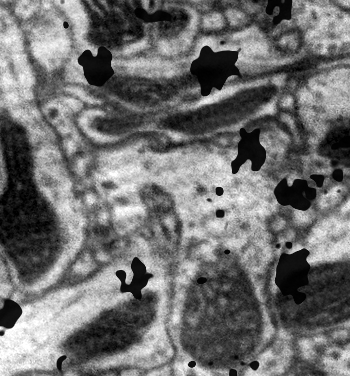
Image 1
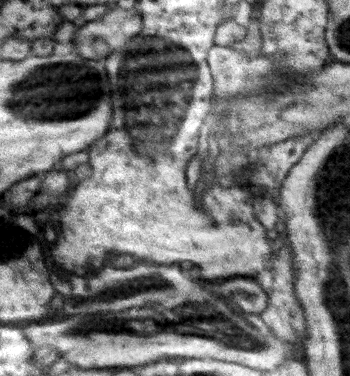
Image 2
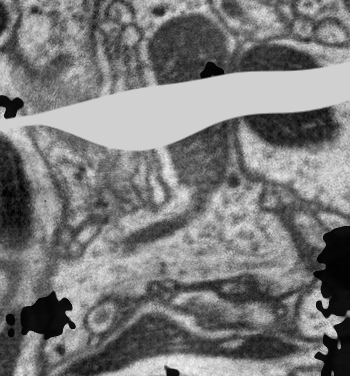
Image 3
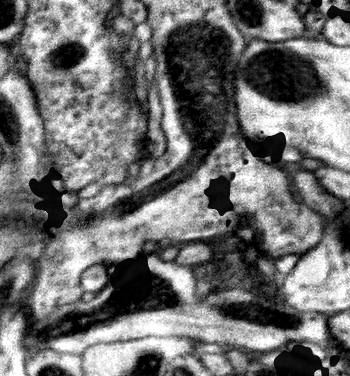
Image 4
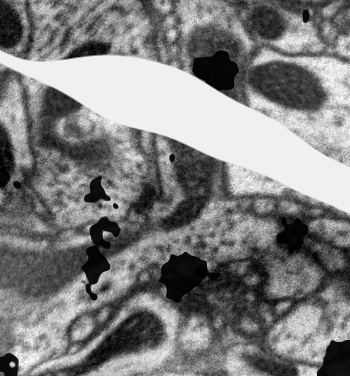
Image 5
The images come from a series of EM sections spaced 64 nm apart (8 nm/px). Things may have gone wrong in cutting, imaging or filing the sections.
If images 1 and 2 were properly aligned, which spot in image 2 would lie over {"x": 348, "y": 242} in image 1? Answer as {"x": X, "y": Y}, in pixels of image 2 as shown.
{"x": 18, "y": 143}

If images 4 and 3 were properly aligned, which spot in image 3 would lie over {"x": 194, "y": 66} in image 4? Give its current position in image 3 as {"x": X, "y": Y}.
{"x": 184, "y": 62}

